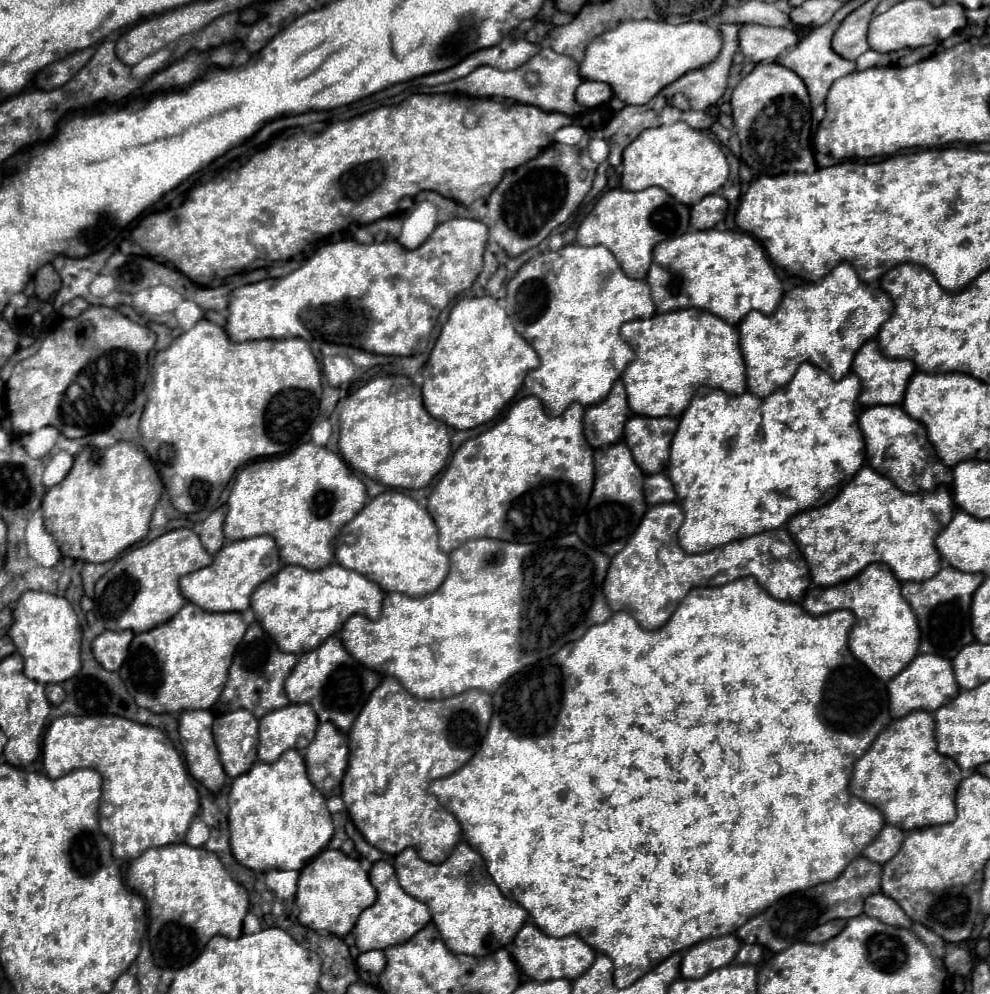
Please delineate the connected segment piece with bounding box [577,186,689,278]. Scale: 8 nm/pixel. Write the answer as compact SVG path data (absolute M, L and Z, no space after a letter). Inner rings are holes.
M651 186L641 192L615 188L603 194L593 212L581 222L577 242L583 246L607 246L627 276L645 278L653 260L653 248L667 238L681 236L683 232L689 232L689 206L675 202L663 188Z

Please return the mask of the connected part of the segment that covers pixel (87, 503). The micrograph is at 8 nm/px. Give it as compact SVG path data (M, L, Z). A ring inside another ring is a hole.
M129 442L105 450L83 450L67 478L49 488L43 498L47 532L57 540L61 554L85 562L109 562L143 540L163 492L163 482L145 452Z

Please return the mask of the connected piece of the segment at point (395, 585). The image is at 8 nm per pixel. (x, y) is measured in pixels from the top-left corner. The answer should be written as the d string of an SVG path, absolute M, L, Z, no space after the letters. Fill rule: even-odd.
M389 490L373 498L347 526L345 532L355 536L353 544L341 544L335 560L345 568L367 574L385 592L403 592L423 596L435 592L451 568L449 556L439 550L437 526L425 506L403 492Z

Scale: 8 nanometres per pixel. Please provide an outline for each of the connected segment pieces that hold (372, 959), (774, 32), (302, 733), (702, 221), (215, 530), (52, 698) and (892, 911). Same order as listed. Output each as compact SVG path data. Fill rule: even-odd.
M383 950L363 952L363 954L357 958L357 964L359 964L359 968L365 970L365 972L381 974L383 968L385 968L385 954L383 954Z
M743 24L739 30L739 50L746 59L741 76L752 70L757 62L775 62L775 58L789 46L797 44L797 36L787 28L769 28L761 24Z
M289 704L259 720L259 760L275 762L285 750L303 750L311 744L319 720L311 704Z
M709 194L695 206L691 206L691 226L697 230L715 228L719 222L725 220L729 202L719 194Z
M221 506L213 510L203 522L201 522L201 542L209 554L217 554L219 548L225 544L223 536L223 522L227 516L227 506Z
M47 684L45 692L47 692L47 698L49 698L49 702L53 706L57 706L57 704L61 704L65 700L65 690L59 684Z
M885 894L869 896L865 900L865 914L873 916L889 926L897 926L897 928L911 928L913 926L913 922L903 912L903 908L899 908L899 904Z

